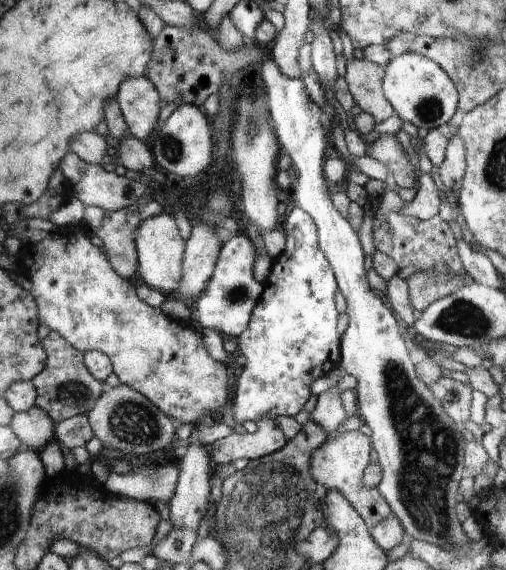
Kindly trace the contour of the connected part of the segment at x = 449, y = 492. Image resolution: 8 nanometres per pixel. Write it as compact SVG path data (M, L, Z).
M265 59L257 65L254 73L268 101L268 108L274 123L274 132L280 143L281 153L288 155L295 165L296 181L291 187L296 205L304 209L317 224L318 242L325 254L339 291L346 301L348 326L341 335L339 368L357 380L357 415L369 425L372 433L371 445L377 453L382 478L377 486L379 493L392 509L392 514L401 522L405 535L413 540L424 541L439 546L445 551L461 550L468 541L461 522L457 518L455 495L460 492L459 482L465 474L464 440L455 422L445 413L442 405L434 398L433 392L417 376L405 346L405 332L402 324L387 305L383 295L374 291L368 283L365 271L365 254L357 232L349 221L335 209L331 201L328 185L323 175L323 155L330 135L322 126L322 109L309 97L303 79L287 77L273 59Z

